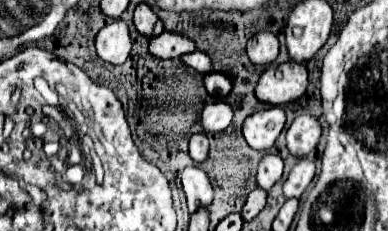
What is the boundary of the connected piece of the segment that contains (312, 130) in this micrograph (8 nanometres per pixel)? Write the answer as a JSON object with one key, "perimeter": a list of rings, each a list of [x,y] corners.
{"perimeter":[[[310,114],[298,116],[290,124],[290,128],[286,132],[288,150],[292,154],[296,154],[296,156],[308,156],[316,148],[316,144],[318,144],[320,132],[322,132],[322,128],[320,128],[318,118],[310,116]]]}

